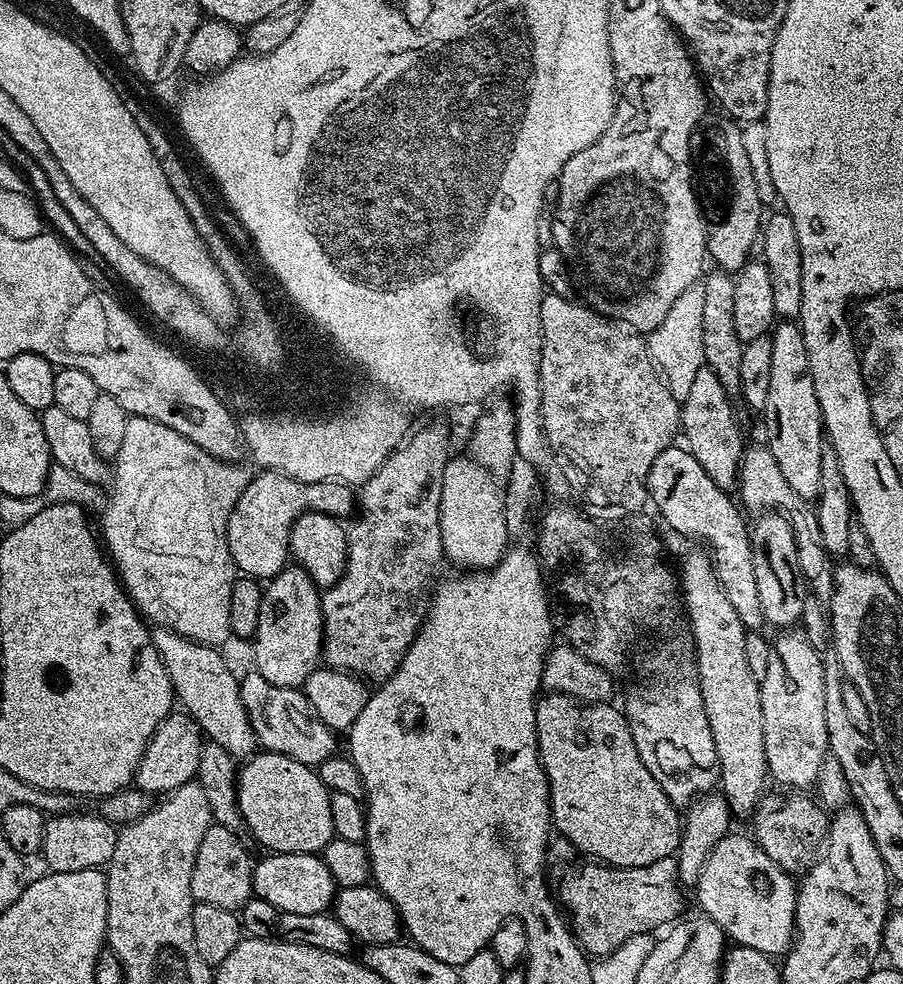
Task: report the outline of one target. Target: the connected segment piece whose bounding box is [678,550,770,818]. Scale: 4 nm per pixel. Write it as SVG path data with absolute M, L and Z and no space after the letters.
M704 550L699 551L690 553L681 562L680 570L678 568L678 584L681 589L684 587L684 608L688 611L688 624L692 627L690 640L696 652L695 675L700 682L702 702L706 706L706 718L710 722L710 734L714 734L718 784L733 817L748 818L761 803L765 795L764 779L767 781L770 776L762 730L761 681L754 674L750 674L750 666L746 663L746 629L742 618L738 618L730 598L726 598L726 590L722 590L711 555Z

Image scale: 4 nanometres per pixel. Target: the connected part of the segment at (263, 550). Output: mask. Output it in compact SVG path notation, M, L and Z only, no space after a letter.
M260 470L257 473L257 476L253 475L249 479L246 490L242 490L230 514L226 542L230 546L230 558L236 564L237 573L257 582L267 582L274 579L289 563L288 538L292 532L292 523L303 512L321 512L337 518L351 517L357 511L358 496L353 485L338 480L307 484L283 472Z

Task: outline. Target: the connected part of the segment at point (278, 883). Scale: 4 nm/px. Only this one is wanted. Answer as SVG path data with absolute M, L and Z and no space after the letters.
M274 852L265 857L265 860L257 859L252 869L255 899L270 902L270 906L290 914L318 914L331 909L338 885L330 870L326 870L323 855L315 852Z

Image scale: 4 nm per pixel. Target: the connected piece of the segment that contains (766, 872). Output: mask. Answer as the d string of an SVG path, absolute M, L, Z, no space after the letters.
M751 835L722 837L714 846L712 853L702 866L702 874L694 885L696 900L700 903L699 911L708 919L718 922L725 937L733 945L742 948L753 948L762 954L780 958L792 946L796 934L796 889L797 881L782 871L756 843Z

